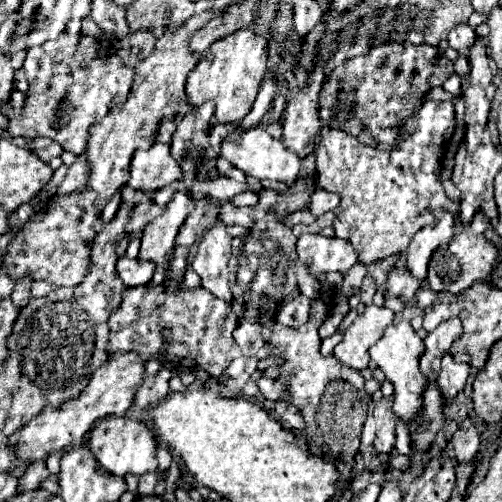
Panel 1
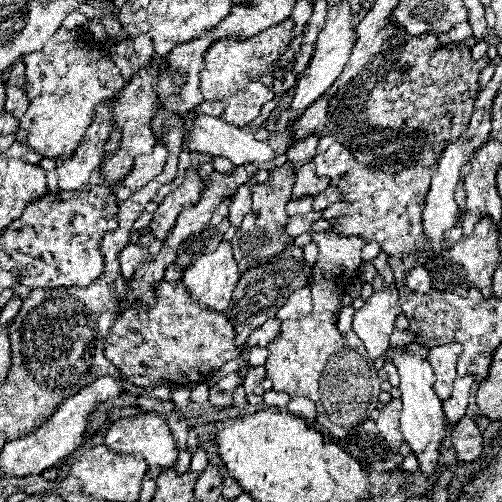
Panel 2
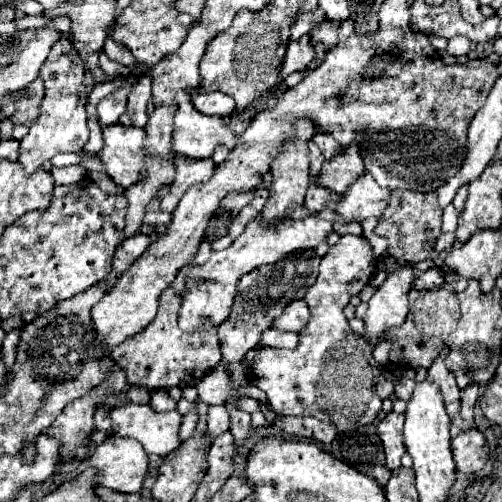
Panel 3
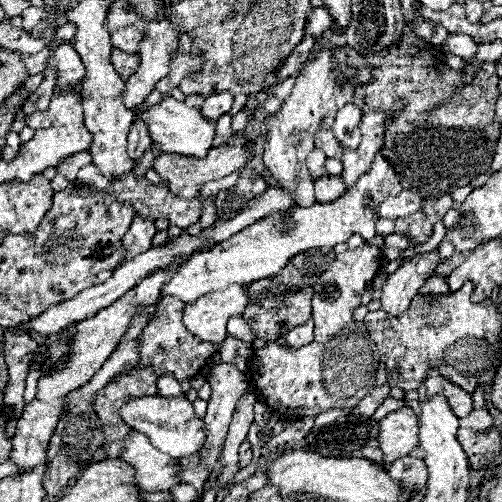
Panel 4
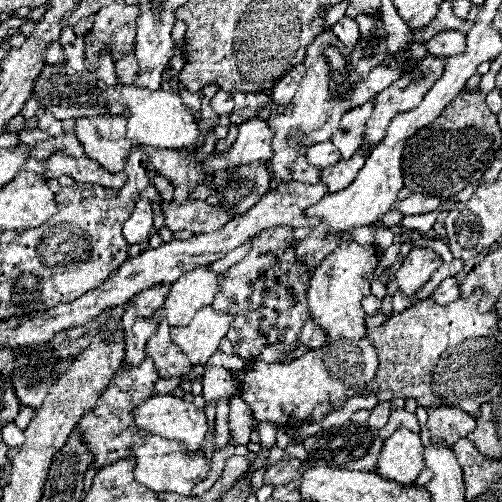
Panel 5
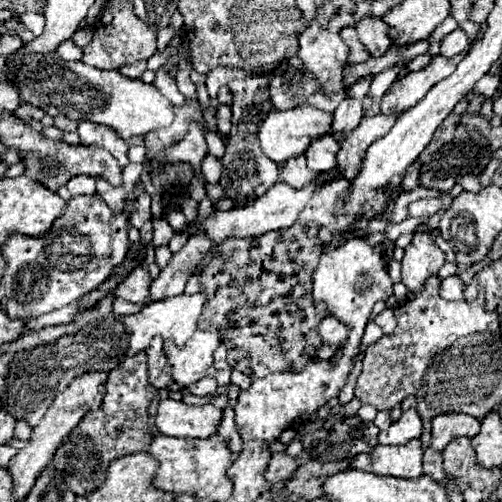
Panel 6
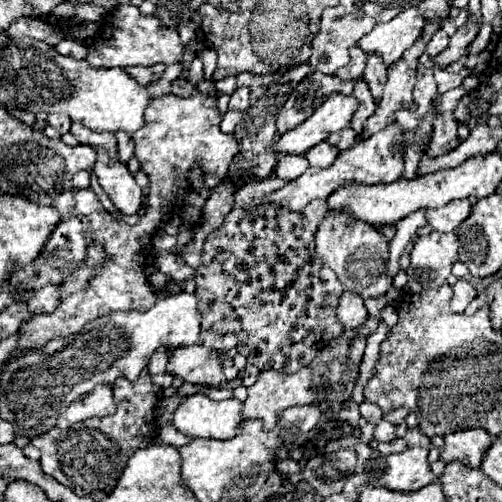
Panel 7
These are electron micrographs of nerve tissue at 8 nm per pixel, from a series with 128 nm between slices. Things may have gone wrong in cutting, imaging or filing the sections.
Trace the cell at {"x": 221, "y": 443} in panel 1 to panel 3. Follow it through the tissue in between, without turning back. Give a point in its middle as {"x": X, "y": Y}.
{"x": 311, "y": 494}

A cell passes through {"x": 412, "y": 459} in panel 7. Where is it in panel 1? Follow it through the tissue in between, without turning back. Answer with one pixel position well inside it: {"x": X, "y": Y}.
{"x": 385, "y": 437}

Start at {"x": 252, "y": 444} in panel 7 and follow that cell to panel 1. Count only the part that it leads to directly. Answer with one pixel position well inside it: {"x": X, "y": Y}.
{"x": 85, "y": 490}

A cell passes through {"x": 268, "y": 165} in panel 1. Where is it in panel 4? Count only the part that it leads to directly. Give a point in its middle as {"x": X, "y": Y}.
{"x": 179, "y": 129}

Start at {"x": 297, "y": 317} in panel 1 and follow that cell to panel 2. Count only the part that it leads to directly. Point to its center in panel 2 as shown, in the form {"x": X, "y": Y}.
{"x": 300, "y": 305}

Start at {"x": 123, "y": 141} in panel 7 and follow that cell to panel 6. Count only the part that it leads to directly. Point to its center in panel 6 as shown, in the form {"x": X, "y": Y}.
{"x": 138, "y": 153}

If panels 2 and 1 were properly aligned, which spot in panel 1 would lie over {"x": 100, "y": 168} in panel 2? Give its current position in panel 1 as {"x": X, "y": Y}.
{"x": 102, "y": 166}

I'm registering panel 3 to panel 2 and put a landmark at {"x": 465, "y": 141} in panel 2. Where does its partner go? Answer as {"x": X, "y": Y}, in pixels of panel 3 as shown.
{"x": 465, "y": 152}

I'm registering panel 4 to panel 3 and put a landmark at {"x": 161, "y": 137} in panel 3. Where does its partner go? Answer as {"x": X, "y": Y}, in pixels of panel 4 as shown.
{"x": 162, "y": 141}

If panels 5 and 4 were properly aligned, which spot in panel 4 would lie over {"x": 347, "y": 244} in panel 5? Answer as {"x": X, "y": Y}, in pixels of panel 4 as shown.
{"x": 353, "y": 245}

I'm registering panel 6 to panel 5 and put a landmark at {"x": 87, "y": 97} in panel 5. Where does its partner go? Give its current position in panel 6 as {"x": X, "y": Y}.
{"x": 90, "y": 95}

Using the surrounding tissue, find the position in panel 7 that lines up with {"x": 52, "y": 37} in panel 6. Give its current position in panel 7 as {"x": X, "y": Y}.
{"x": 45, "y": 34}

